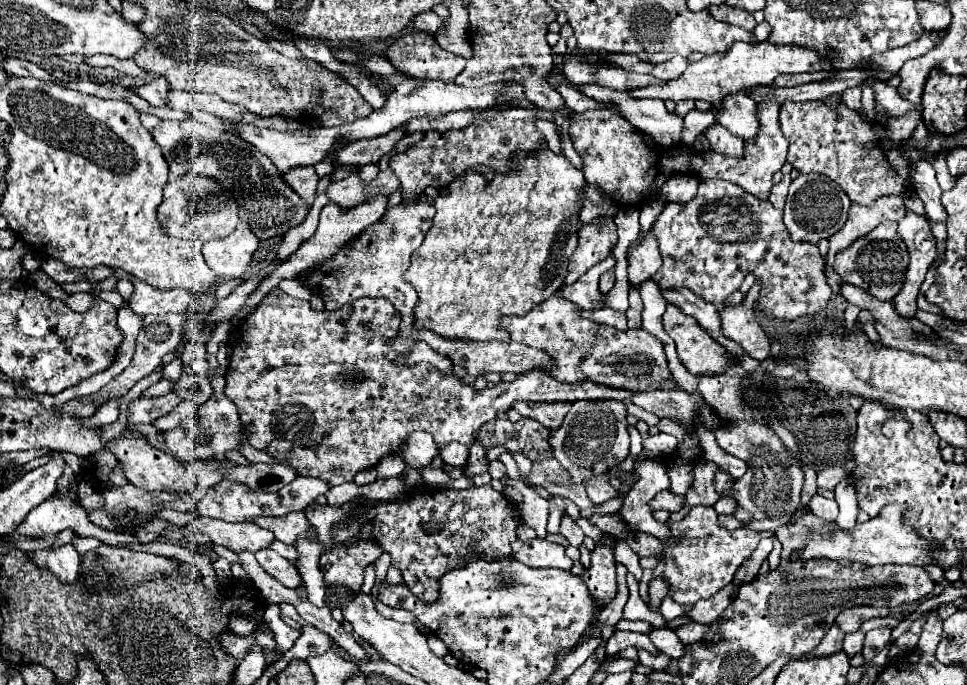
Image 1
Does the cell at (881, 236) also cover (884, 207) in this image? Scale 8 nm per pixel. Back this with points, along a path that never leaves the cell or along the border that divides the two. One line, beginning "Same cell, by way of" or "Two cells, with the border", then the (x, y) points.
Two cells, with the border (833, 266), (836, 253), (847, 249), (848, 245), (851, 245), (857, 238), (870, 233), (870, 231), (876, 229), (884, 221), (899, 222)

